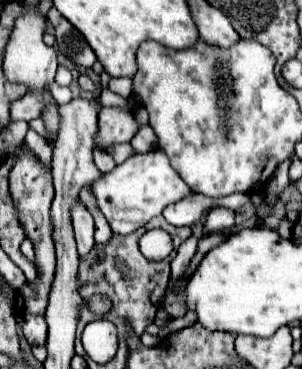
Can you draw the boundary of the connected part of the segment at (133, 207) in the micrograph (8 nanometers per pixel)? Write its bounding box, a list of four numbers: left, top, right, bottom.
[92,150,194,236]

